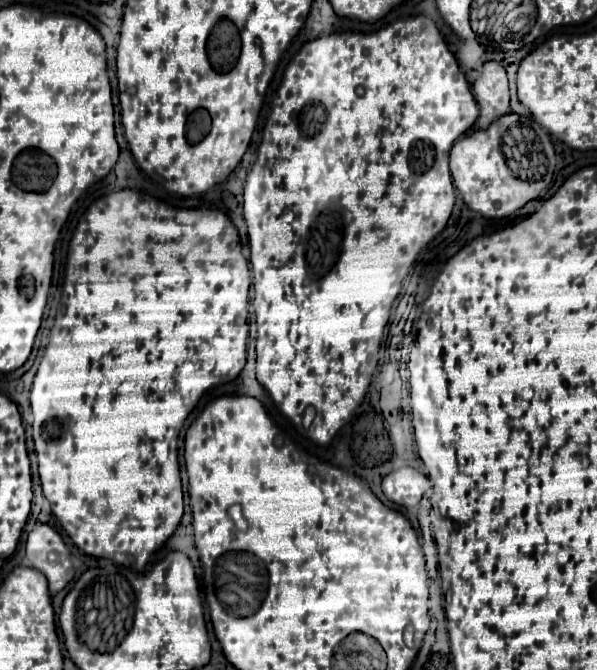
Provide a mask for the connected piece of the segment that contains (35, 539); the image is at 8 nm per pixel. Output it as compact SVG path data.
M40 524L28 534L26 558L36 570L40 570L48 578L52 596L74 578L70 552L62 536L48 524Z

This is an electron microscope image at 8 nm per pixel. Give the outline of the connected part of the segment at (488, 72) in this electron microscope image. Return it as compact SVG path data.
M486 62L482 74L472 84L472 94L480 106L478 126L484 130L496 118L510 112L510 94L506 70L498 62Z

